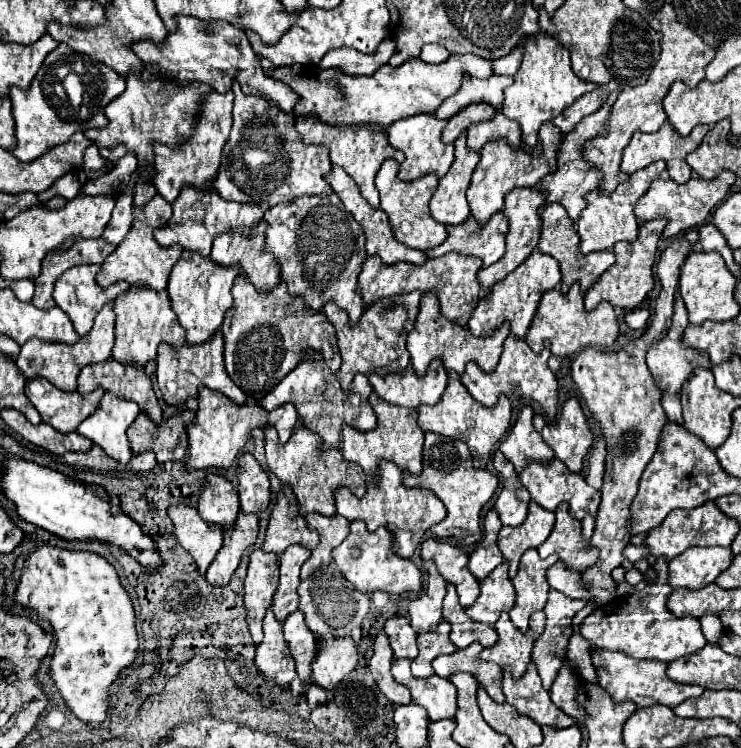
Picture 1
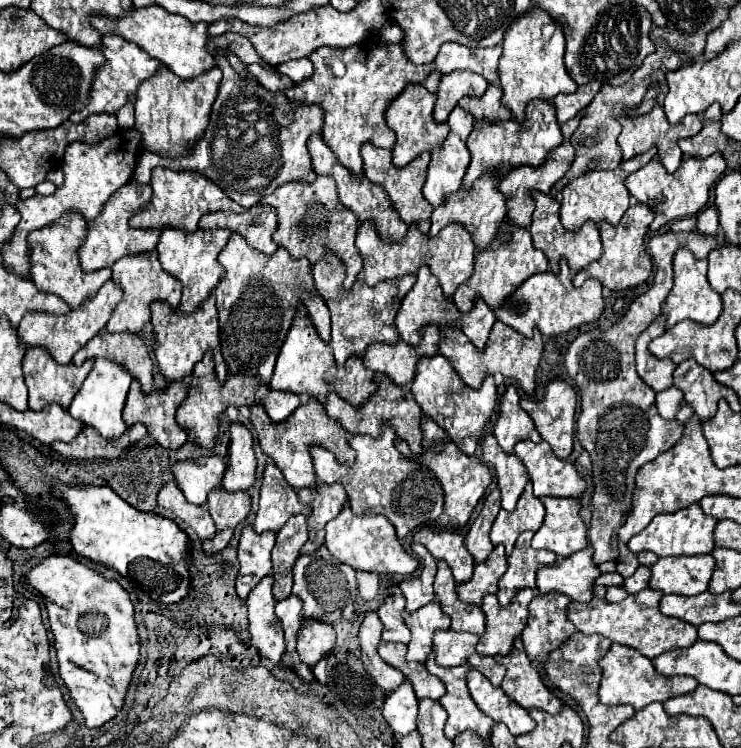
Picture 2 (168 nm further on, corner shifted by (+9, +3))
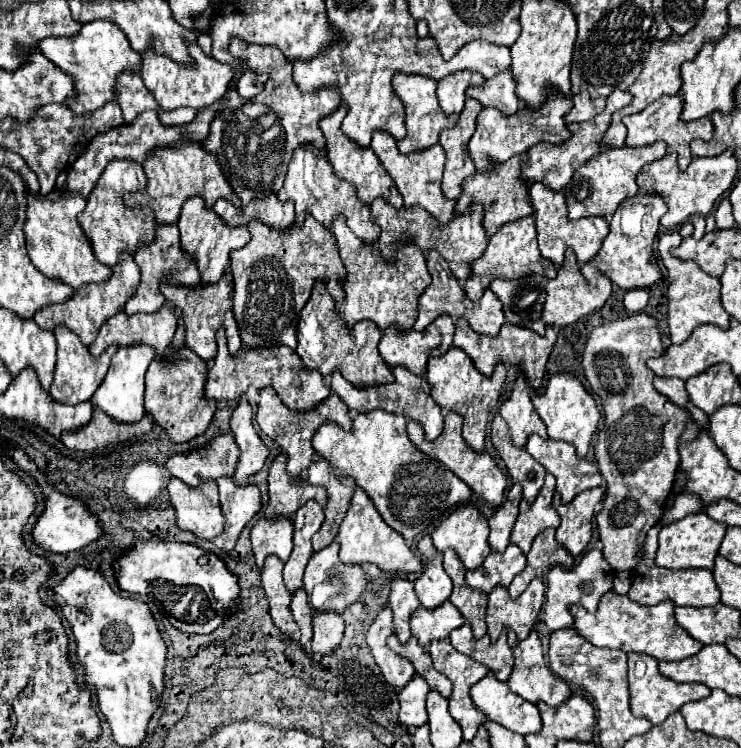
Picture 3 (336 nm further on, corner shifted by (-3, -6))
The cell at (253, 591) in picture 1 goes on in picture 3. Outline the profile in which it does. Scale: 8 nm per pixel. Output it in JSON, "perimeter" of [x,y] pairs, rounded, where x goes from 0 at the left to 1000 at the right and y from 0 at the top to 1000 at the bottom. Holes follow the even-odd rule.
{"perimeter":[[[378,690],[378,695],[351,693],[340,703],[340,711],[337,711],[345,757],[354,759],[356,746],[364,741],[370,741],[381,751],[386,751],[394,738],[394,714],[397,714],[394,693],[386,693],[386,690]]]}

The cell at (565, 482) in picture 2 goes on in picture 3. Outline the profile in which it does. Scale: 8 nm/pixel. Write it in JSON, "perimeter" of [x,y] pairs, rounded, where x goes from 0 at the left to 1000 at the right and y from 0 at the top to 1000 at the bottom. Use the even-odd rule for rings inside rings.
{"perimeter":[[[718,580],[710,591],[710,602],[742,631],[750,636],[750,655],[758,663],[758,671],[772,671],[783,658],[810,650],[812,636],[802,615],[780,612],[772,594],[753,588],[731,588]]]}

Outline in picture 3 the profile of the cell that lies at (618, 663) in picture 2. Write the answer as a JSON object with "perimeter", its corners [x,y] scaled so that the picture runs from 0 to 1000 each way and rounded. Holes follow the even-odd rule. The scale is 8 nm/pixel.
{"perimeter":[[[848,874],[848,914],[850,914],[850,947],[856,957],[877,963],[883,971],[896,965],[904,955],[915,952],[926,939],[947,936],[958,928],[958,920],[950,914],[918,914],[896,906],[888,898],[888,882],[874,874]]]}

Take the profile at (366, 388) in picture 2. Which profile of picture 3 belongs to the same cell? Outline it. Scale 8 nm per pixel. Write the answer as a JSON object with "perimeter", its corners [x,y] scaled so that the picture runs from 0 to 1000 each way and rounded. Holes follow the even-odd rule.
{"perimeter":[[[426,374],[426,385],[421,388],[416,406],[408,412],[399,436],[399,452],[402,452],[399,471],[410,481],[413,492],[418,495],[429,492],[437,503],[445,503],[451,489],[456,489],[464,505],[483,516],[497,511],[502,511],[502,516],[529,511],[532,508],[529,492],[524,492],[524,487],[513,481],[513,471],[510,471],[510,460],[516,452],[513,439],[507,439],[507,433],[502,433],[499,428],[486,428],[480,439],[470,439],[451,409],[453,401],[448,401],[445,390],[437,382],[437,374]]]}

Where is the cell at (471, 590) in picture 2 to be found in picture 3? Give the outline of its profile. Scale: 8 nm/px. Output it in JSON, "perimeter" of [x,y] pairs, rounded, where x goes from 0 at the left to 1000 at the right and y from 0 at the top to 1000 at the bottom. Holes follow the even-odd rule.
{"perimeter":[[[688,727],[680,738],[661,738],[642,765],[629,765],[629,778],[632,783],[659,794],[669,781],[686,783],[707,757],[710,743],[696,733],[696,727]]]}

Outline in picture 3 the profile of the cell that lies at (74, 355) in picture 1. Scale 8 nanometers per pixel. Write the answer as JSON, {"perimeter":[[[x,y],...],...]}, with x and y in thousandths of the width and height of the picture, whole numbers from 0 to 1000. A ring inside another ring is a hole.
{"perimeter":[[[167,337],[167,342],[162,342],[162,353],[157,353],[157,358],[151,358],[151,374],[143,374],[143,380],[113,380],[113,385],[103,385],[97,398],[92,398],[92,404],[67,406],[65,412],[54,412],[54,417],[49,417],[49,422],[46,422],[46,428],[59,441],[73,441],[78,433],[86,433],[89,439],[103,444],[108,449],[108,455],[119,463],[130,452],[135,433],[140,428],[146,428],[148,422],[154,422],[157,417],[162,417],[167,412],[167,406],[178,398],[186,377],[189,377],[189,358],[181,350],[178,337]]]}

